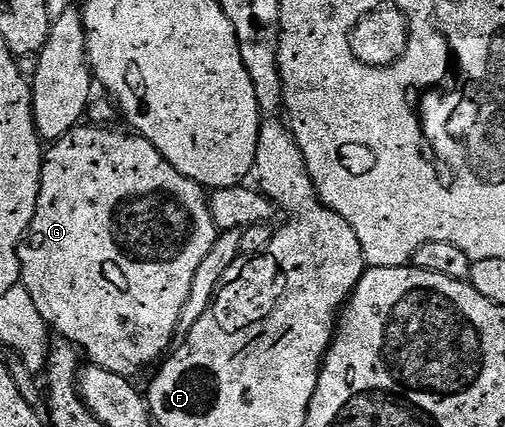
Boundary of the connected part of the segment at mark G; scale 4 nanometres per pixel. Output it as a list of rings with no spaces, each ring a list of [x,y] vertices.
[[[81,123],[66,135],[62,135],[62,139],[51,142],[50,148],[44,155],[40,194],[34,219],[23,241],[16,247],[16,254],[20,260],[20,280],[26,291],[30,291],[30,299],[34,299],[34,307],[38,307],[38,315],[42,315],[42,319],[55,332],[57,329],[60,332],[57,334],[63,340],[69,341],[80,350],[81,354],[86,355],[91,364],[106,371],[114,371],[114,375],[122,375],[129,379],[135,378],[135,373],[142,372],[147,365],[154,364],[156,360],[159,362],[173,348],[180,328],[182,307],[186,307],[190,295],[190,283],[194,283],[194,271],[202,267],[202,259],[210,255],[210,247],[214,247],[218,236],[208,206],[209,194],[204,186],[179,173],[146,138],[139,135],[131,136],[115,133],[112,127]]]

